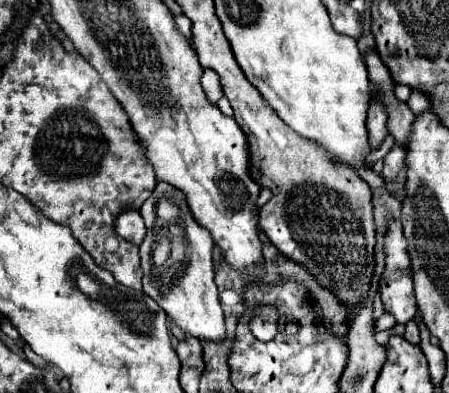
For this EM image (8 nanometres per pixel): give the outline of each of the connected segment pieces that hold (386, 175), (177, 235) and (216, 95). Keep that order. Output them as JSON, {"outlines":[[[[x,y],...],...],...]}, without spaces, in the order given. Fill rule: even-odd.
{"outlines":[[[[395,145],[387,157],[385,157],[385,167],[383,167],[383,173],[381,177],[389,183],[395,183],[397,181],[397,175],[405,169],[405,149],[401,149],[399,145]]],[[[157,183],[151,197],[141,205],[141,215],[147,225],[147,235],[139,245],[141,269],[143,269],[143,293],[165,309],[169,321],[173,321],[181,331],[209,343],[223,343],[225,333],[225,313],[219,303],[217,285],[213,281],[213,239],[207,229],[199,227],[189,213],[185,197],[181,191],[167,183]],[[161,199],[169,199],[177,207],[177,217],[161,221],[157,215],[157,205]],[[163,245],[163,251],[155,249]]],[[[205,71],[205,73],[203,73],[203,77],[201,77],[201,85],[203,85],[203,91],[205,91],[205,95],[209,97],[211,103],[217,103],[217,101],[223,97],[219,77],[217,77],[213,71]]]]}

